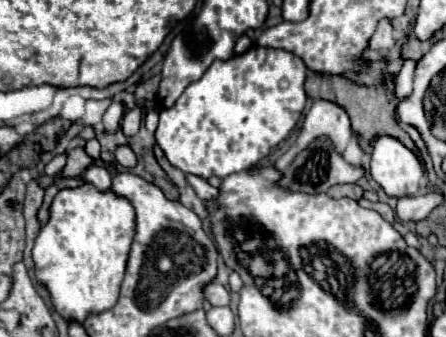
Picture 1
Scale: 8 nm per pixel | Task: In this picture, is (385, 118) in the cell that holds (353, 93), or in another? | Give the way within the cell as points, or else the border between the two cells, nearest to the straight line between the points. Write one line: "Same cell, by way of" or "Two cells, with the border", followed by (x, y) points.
Same cell, by way of (371, 106)

